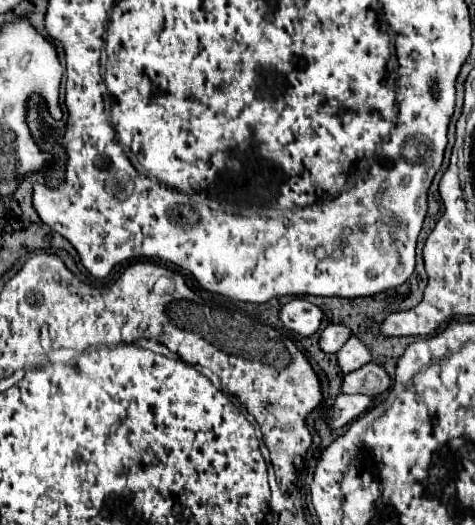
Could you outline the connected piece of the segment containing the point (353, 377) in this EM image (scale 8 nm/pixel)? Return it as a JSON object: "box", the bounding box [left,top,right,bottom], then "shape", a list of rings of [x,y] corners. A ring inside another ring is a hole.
{"box":[342,363,390,395],"shape":[[[368,363],[362,369],[348,373],[344,377],[342,393],[362,393],[362,395],[380,395],[390,389],[390,377],[382,365]]]}

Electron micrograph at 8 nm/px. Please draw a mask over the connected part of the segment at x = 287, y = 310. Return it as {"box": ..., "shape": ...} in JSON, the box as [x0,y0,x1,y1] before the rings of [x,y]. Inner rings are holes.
{"box":[280,299,322,335],"shape":[[[292,299],[280,311],[282,323],[300,335],[314,335],[322,323],[322,317],[322,309],[306,299]]]}

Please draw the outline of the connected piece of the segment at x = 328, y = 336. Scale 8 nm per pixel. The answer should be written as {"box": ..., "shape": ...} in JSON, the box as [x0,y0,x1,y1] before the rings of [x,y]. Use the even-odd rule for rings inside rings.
{"box":[320,323,352,353],"shape":[[[330,323],[320,335],[320,349],[326,353],[338,353],[342,349],[344,341],[348,341],[348,337],[352,337],[352,331],[348,325]]]}

